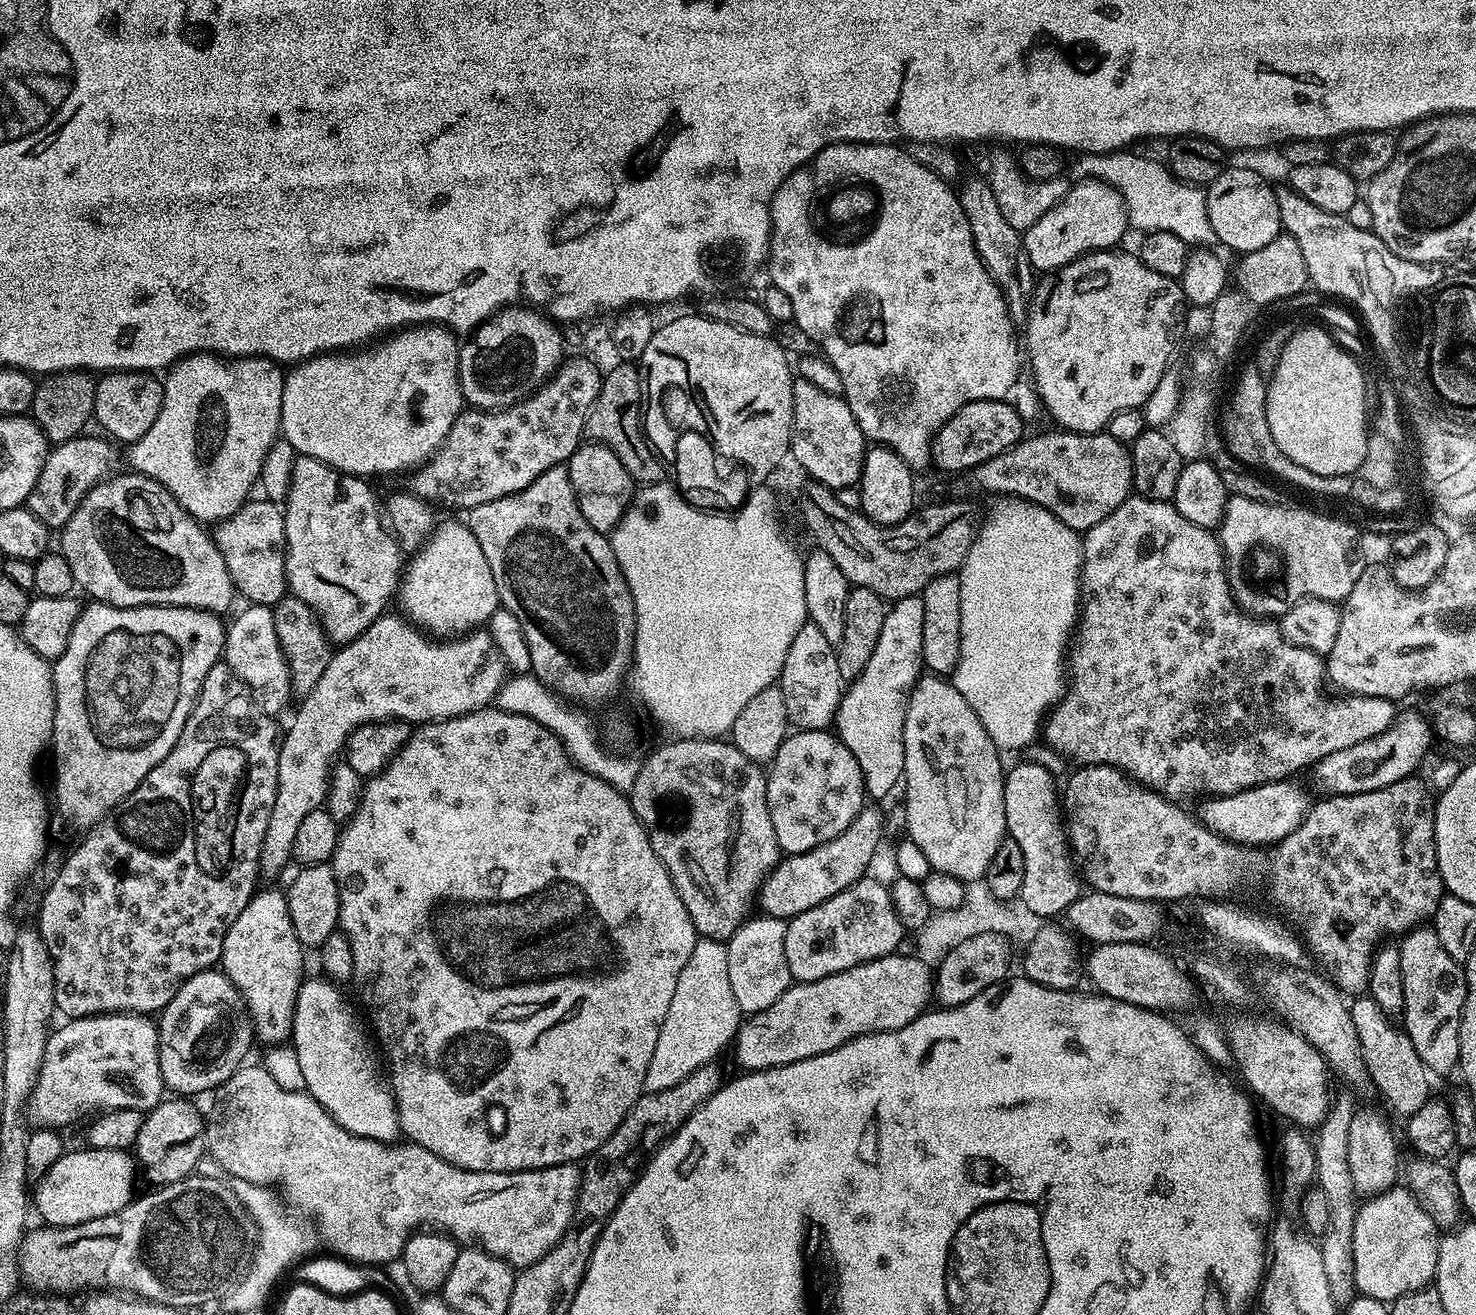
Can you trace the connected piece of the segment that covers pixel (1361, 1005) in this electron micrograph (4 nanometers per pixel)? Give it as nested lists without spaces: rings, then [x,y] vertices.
[[[1360,996],[1355,1000],[1350,1006],[1351,1017],[1362,1043],[1369,1079],[1373,1087],[1376,1086],[1382,1092],[1396,1113],[1402,1115],[1402,1118],[1413,1116],[1430,1099],[1430,1074],[1418,1058],[1408,1034],[1393,1021],[1388,1020],[1371,997]]]

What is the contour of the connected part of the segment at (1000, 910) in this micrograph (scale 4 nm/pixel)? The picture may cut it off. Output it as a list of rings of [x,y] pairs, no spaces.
[[[969,880],[964,884],[964,897],[960,906],[952,910],[933,911],[932,917],[926,922],[926,926],[915,929],[916,948],[914,955],[929,966],[939,966],[942,958],[954,950],[966,938],[974,938],[974,934],[986,934],[998,932],[1008,937],[1016,946],[1027,946],[1038,934],[1042,918],[1030,910],[1024,901],[1017,898],[1014,900],[999,900],[990,894],[990,886],[985,880]]]

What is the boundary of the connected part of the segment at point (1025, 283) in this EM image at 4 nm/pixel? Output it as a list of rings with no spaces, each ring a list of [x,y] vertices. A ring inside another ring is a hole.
[[[987,179],[966,181],[964,185],[959,185],[958,195],[962,210],[966,210],[966,222],[970,222],[970,234],[978,254],[1008,299],[1009,312],[1013,317],[1023,317],[1034,287],[1034,269],[1026,258],[1021,229],[1006,222],[1002,210],[998,210],[998,201],[994,199],[994,190]]]

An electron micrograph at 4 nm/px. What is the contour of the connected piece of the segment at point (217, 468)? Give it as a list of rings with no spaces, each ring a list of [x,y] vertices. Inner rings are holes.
[[[194,352],[190,356],[182,356],[175,364],[167,369],[164,381],[164,397],[162,398],[162,410],[158,410],[158,418],[154,418],[154,426],[142,434],[142,438],[136,441],[127,449],[128,464],[131,471],[139,472],[141,476],[149,476],[156,480],[178,503],[188,511],[195,520],[201,522],[219,522],[225,517],[234,513],[243,505],[250,496],[248,491],[260,479],[262,462],[266,458],[266,450],[281,435],[280,419],[282,418],[282,390],[284,389],[285,369],[275,360],[267,360],[264,356],[237,356],[235,358],[225,358],[219,354],[211,352]]]

